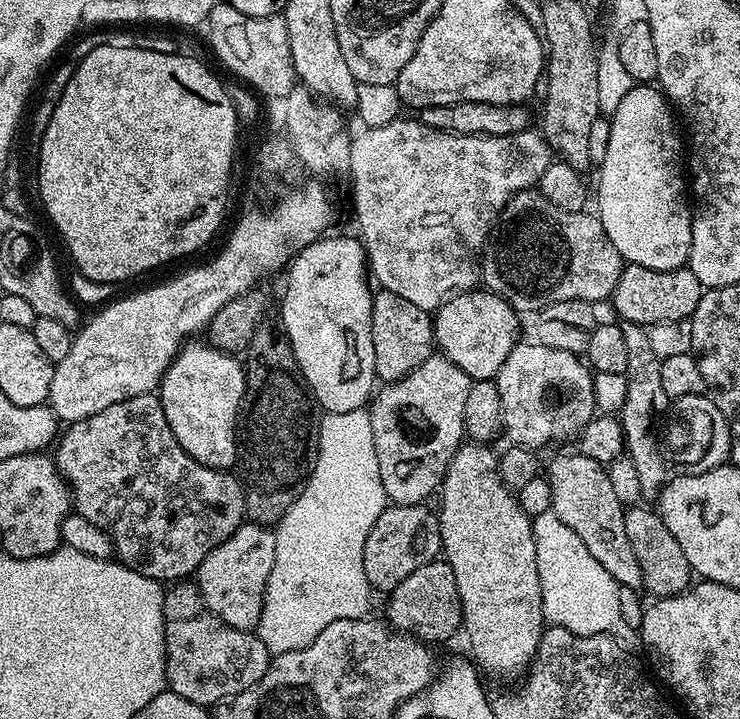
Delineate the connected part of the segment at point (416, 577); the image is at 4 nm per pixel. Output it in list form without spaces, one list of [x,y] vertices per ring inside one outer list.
[[[437,558],[418,566],[414,574],[402,578],[398,586],[387,593],[387,623],[398,632],[411,634],[429,646],[437,646],[461,631],[464,623],[462,602],[458,598],[458,582],[454,582],[454,570],[443,558]]]

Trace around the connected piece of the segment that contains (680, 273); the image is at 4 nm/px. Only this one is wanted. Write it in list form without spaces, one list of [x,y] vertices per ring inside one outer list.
[[[625,263],[610,304],[616,307],[620,318],[635,324],[647,326],[658,322],[678,322],[691,318],[694,310],[698,310],[698,302],[705,291],[702,282],[698,282],[698,277],[687,266],[674,270],[650,270],[646,266]]]

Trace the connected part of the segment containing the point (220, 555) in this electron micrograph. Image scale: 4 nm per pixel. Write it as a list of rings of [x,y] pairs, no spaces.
[[[245,522],[240,525],[238,530],[234,530],[234,534],[230,534],[230,538],[226,538],[226,542],[214,546],[214,550],[210,550],[210,554],[206,554],[206,558],[202,558],[202,562],[194,573],[194,583],[196,589],[202,594],[206,606],[214,614],[218,614],[218,618],[222,618],[222,622],[226,622],[243,632],[256,629],[262,614],[270,570],[274,570],[275,545],[276,534],[271,527]]]

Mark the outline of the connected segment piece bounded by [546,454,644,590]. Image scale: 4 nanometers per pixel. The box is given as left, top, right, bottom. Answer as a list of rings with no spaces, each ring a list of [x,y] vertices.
[[[573,454],[573,456],[556,456],[549,464],[547,461],[546,479],[550,482],[550,494],[552,495],[552,507],[550,511],[558,518],[562,518],[562,522],[566,522],[566,526],[570,526],[574,530],[574,534],[578,534],[578,538],[582,538],[582,542],[586,542],[586,550],[590,550],[590,554],[594,554],[594,559],[609,572],[610,578],[614,578],[621,588],[643,589],[642,570],[638,566],[638,558],[634,558],[634,550],[630,547],[630,538],[626,538],[626,522],[624,521],[624,510],[626,505],[620,501],[618,494],[614,494],[614,485],[610,483],[607,467],[598,463],[594,458],[586,458],[579,454]]]

